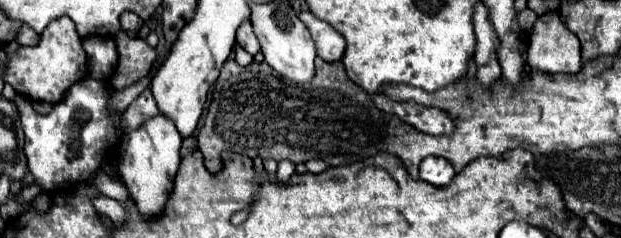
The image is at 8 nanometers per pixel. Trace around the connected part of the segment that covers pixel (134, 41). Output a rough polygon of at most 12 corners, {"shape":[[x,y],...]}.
{"shape":[[116,34],[118,68],[112,86],[146,78],[156,50],[142,38]]}

